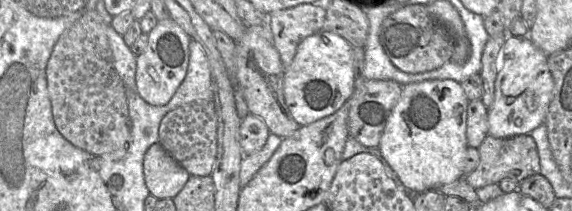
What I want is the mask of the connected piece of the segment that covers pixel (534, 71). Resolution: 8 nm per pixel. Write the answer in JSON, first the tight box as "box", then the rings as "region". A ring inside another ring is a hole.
{"box":[488,35,554,138],"region":[[[508,35],[501,50],[493,104],[488,109],[488,135],[510,138],[530,134],[545,122],[553,89],[554,81],[548,66],[548,56],[529,38]]]}

